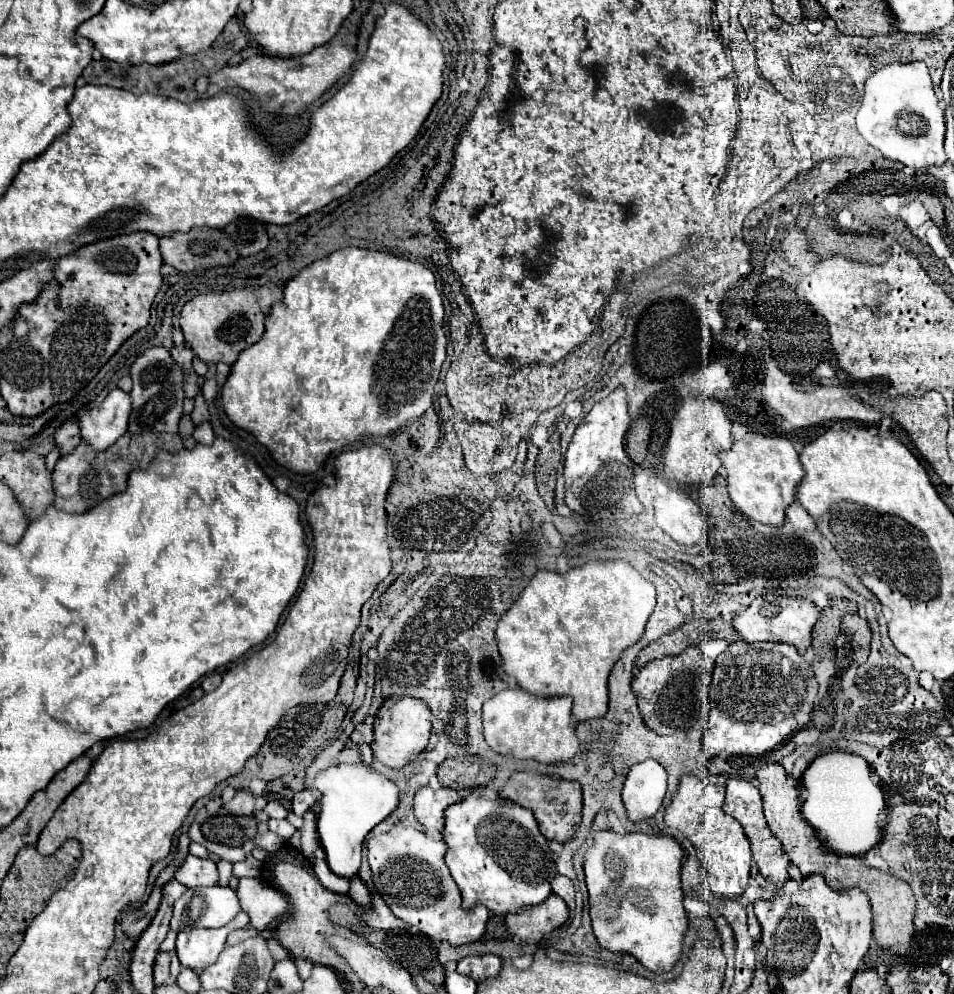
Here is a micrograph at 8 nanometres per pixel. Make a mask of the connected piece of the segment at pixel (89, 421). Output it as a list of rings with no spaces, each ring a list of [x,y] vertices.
[[[120,388],[112,390],[102,406],[88,410],[80,418],[82,442],[92,446],[92,450],[102,452],[110,448],[128,428],[130,416],[130,394]]]

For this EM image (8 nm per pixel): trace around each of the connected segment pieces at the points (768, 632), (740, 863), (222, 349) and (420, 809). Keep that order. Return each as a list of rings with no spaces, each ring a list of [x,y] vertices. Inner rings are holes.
[[[764,594],[756,598],[740,616],[736,616],[732,624],[746,642],[784,642],[796,646],[800,654],[804,654],[812,644],[812,630],[816,622],[818,608],[810,600]]]
[[[688,774],[680,780],[678,792],[672,804],[666,808],[664,824],[680,830],[706,856],[708,868],[706,882],[712,894],[722,898],[738,898],[748,886],[752,852],[742,826],[722,812],[722,802],[724,802],[722,788],[718,788],[712,782],[702,782],[694,774]]]
[[[266,284],[262,288],[244,288],[232,292],[208,292],[198,294],[182,308],[180,326],[186,344],[194,354],[206,364],[234,364],[238,354],[250,344],[256,344],[264,334],[264,322],[270,308],[282,300],[282,290],[276,284]]]
[[[424,786],[414,796],[414,814],[424,828],[442,832],[444,830],[444,810],[456,802],[460,802],[460,796],[452,788],[432,790]]]

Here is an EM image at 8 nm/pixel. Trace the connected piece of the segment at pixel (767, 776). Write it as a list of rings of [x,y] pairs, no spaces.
[[[766,764],[758,768],[756,778],[760,780],[760,794],[764,798],[764,814],[768,820],[770,830],[774,836],[782,842],[790,862],[794,862],[802,876],[808,878],[812,874],[824,876],[828,886],[832,890],[848,890],[848,888],[860,888],[872,904],[872,914],[874,914],[874,940],[880,948],[892,948],[898,944],[910,944],[914,938],[914,914],[916,914],[916,900],[912,894],[912,888],[908,882],[892,876],[892,874],[882,874],[876,868],[870,868],[864,864],[862,858],[854,856],[838,856],[836,852],[824,850],[822,842],[816,838],[812,826],[802,818],[800,814],[800,798],[798,790],[788,784],[786,772],[780,764]]]

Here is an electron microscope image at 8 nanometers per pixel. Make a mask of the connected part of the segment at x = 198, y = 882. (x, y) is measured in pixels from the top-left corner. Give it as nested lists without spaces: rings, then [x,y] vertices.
[[[188,854],[184,864],[176,870],[174,878],[180,884],[184,884],[186,888],[214,886],[218,882],[218,870],[210,858],[196,858],[196,856]]]

